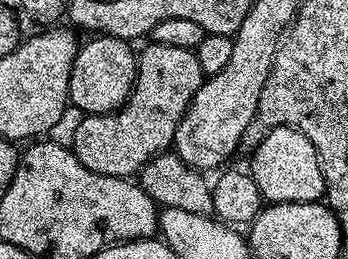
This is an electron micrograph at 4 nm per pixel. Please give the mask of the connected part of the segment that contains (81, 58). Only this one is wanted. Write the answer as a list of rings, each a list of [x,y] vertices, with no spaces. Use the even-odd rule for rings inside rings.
[[[93,35],[89,42],[82,44],[75,55],[69,80],[69,104],[85,115],[104,115],[121,108],[137,78],[138,54],[134,46],[118,37]]]

